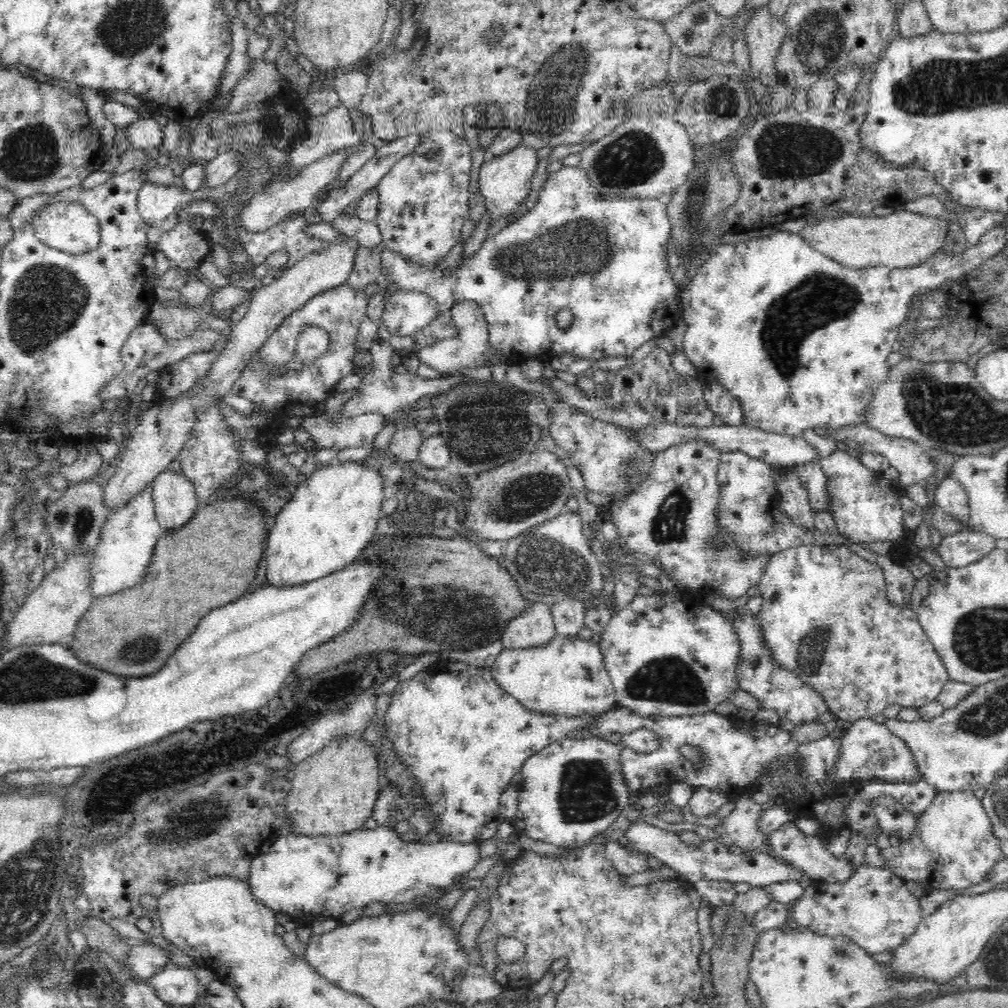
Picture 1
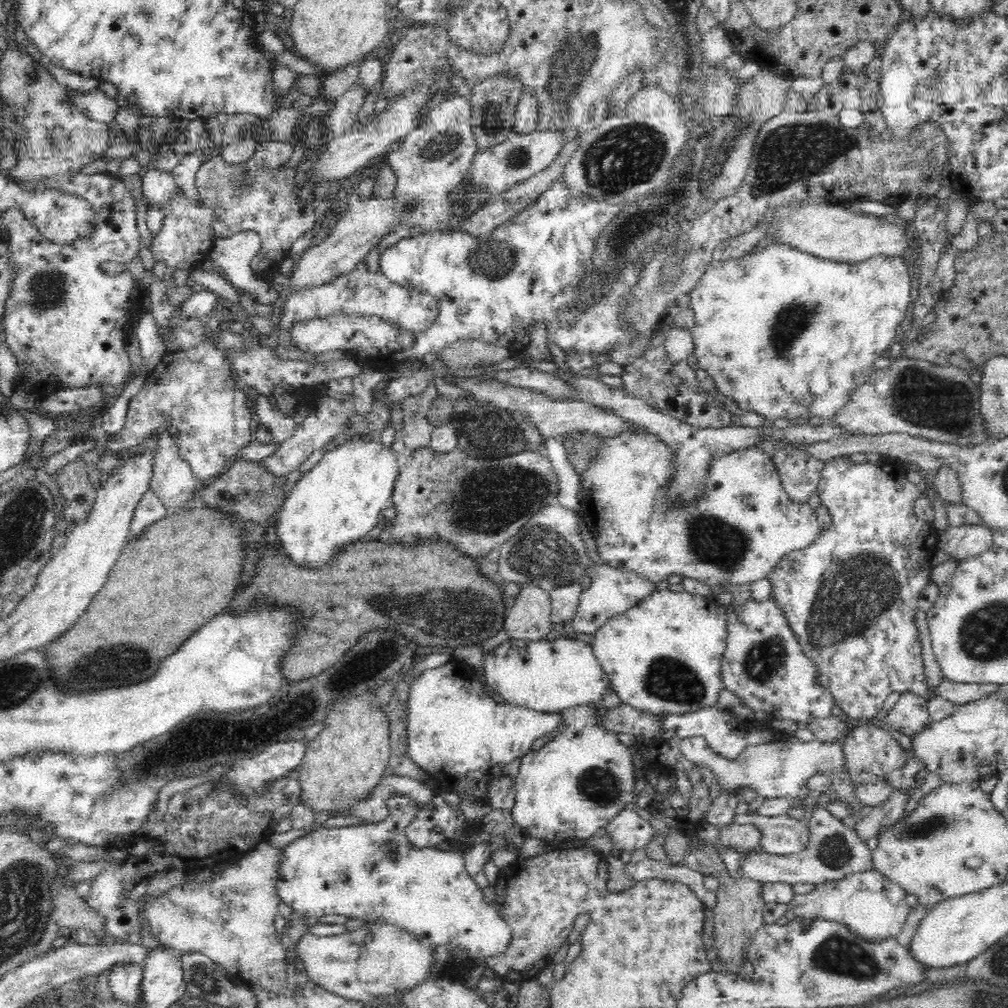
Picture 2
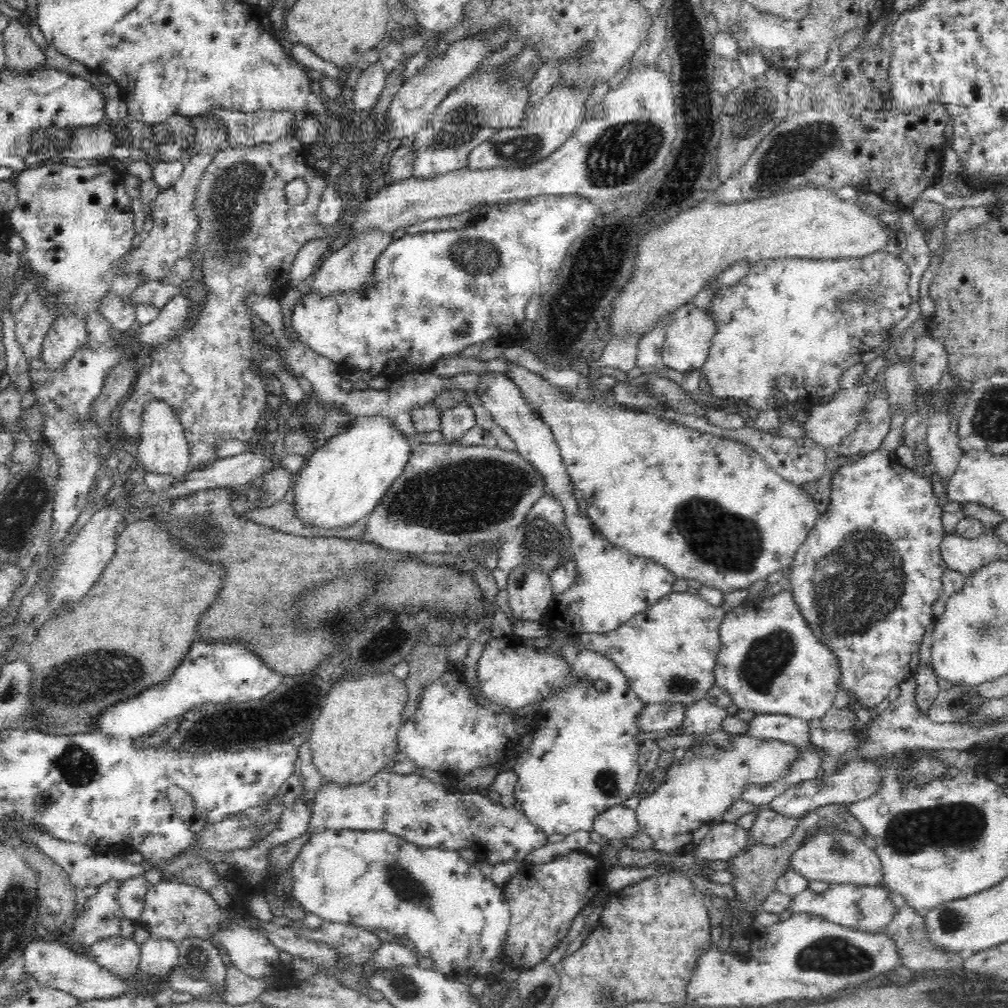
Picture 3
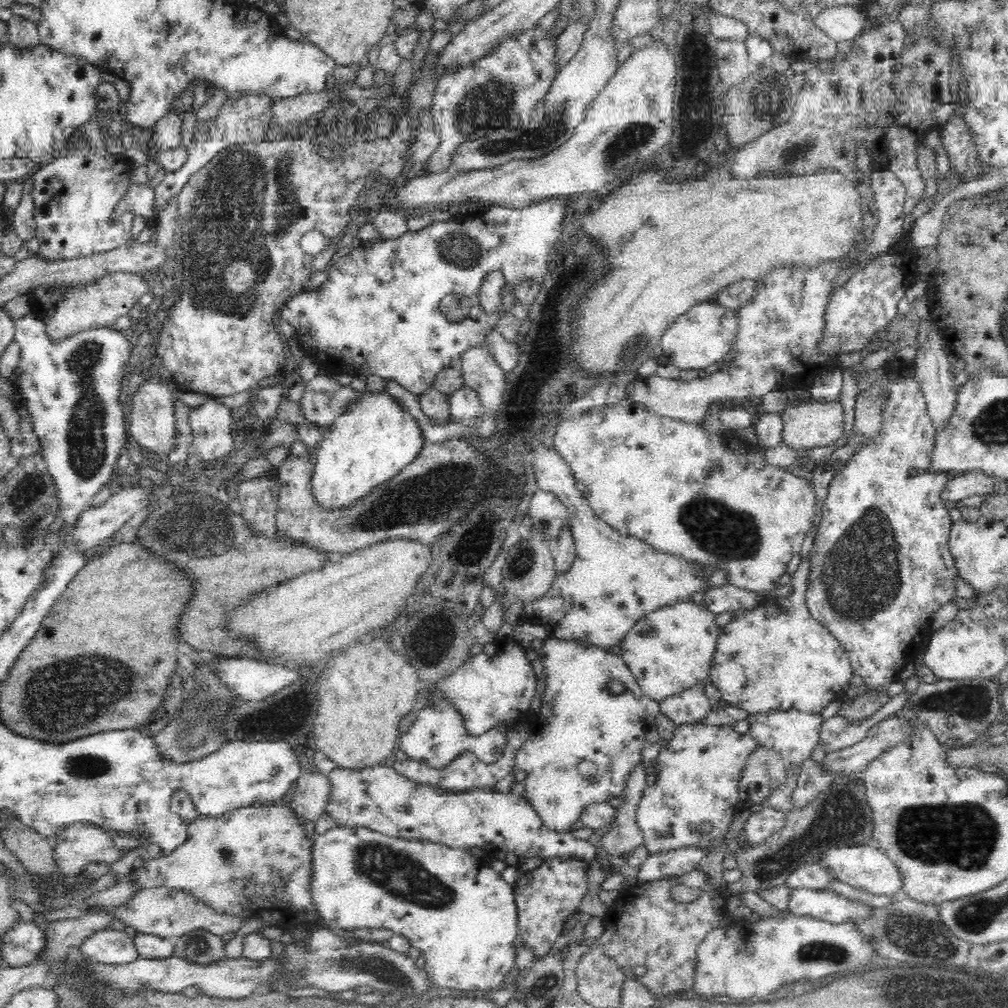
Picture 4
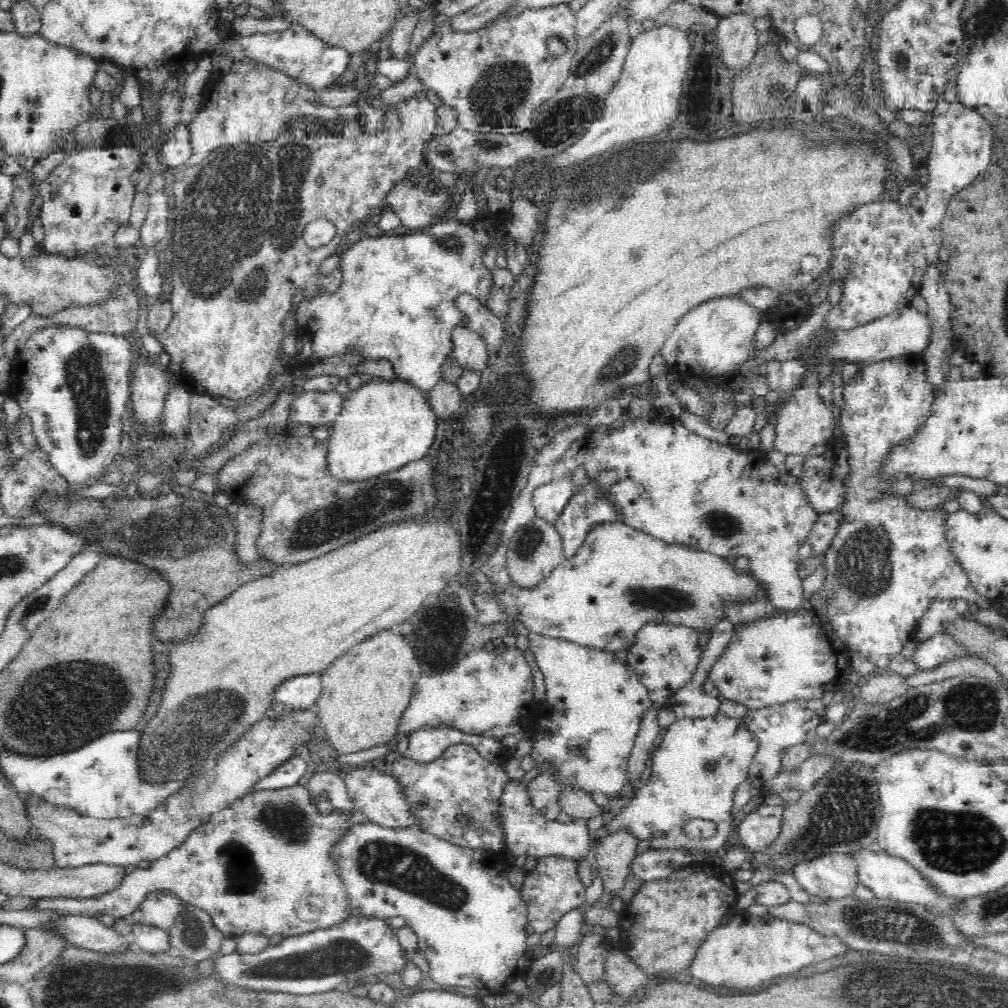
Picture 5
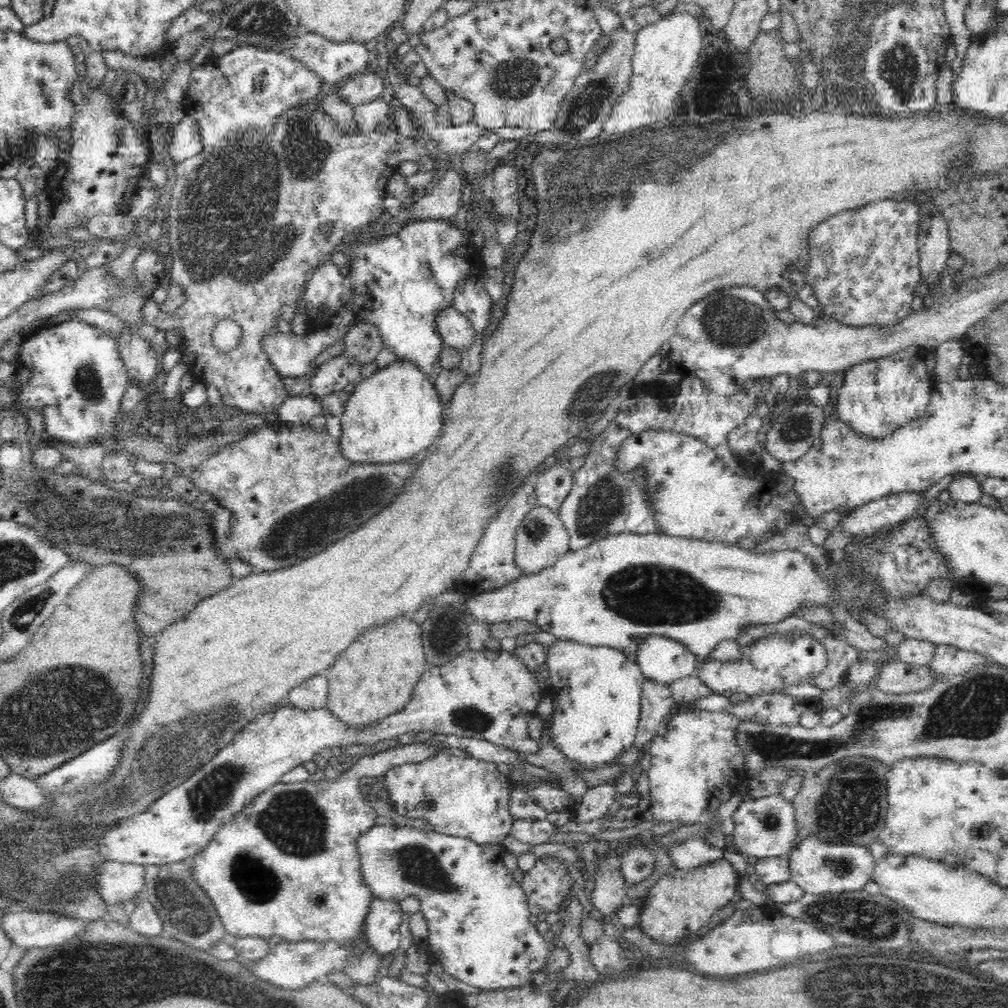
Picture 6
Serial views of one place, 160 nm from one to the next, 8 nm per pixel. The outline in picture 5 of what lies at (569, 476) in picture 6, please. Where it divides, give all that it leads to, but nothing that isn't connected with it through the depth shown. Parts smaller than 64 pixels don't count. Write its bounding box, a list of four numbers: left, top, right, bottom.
[532,477,575,523]

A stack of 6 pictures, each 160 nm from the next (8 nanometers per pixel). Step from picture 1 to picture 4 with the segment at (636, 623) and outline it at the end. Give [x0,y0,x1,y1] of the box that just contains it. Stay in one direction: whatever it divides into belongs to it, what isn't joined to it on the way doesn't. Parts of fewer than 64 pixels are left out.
[620,599,719,703]

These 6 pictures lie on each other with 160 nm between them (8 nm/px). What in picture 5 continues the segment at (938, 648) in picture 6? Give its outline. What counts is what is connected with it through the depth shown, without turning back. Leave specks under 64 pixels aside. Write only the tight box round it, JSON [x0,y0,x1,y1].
[908,655,1001,687]

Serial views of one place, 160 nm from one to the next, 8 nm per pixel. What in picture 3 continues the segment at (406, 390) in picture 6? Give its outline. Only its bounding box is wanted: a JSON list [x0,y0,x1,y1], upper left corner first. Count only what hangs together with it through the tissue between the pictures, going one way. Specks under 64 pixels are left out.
[290,414,414,529]

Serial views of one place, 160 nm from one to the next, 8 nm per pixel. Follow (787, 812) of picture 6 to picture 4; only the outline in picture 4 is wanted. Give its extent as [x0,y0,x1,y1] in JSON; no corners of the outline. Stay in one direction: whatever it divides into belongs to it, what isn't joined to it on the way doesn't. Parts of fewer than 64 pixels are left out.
[743,807,785,845]

